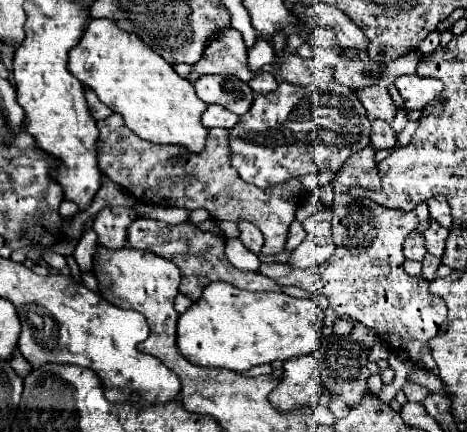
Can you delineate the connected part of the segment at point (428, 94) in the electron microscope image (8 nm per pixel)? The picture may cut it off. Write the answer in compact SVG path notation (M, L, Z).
M401 75L395 79L395 87L405 99L407 109L427 107L443 89L439 79L423 79L419 75Z

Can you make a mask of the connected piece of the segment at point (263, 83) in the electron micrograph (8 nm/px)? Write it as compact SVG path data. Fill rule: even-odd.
M257 73L251 81L249 81L249 87L255 91L255 93L269 93L269 91L275 91L277 89L277 79L269 73Z

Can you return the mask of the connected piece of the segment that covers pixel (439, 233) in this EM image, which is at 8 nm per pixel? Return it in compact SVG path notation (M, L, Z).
M435 221L429 223L429 229L423 233L423 239L425 239L425 247L427 247L427 253L443 259L443 253L445 253L445 241L447 241L447 229L437 225Z

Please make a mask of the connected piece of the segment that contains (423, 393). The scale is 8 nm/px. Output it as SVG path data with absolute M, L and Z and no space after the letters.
M409 379L405 381L405 385L403 385L401 391L407 395L409 401L423 401L429 395L429 391L425 387L421 387L421 385L417 385L417 383L409 381Z

